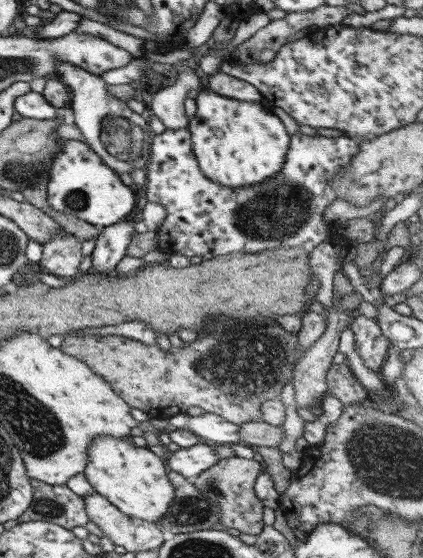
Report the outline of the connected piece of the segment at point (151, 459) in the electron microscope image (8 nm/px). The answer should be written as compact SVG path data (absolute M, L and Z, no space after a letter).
M98 435L92 439L87 448L87 467L84 474L87 481L99 495L106 497L115 507L123 513L134 518L158 525L158 521L168 512L170 503L175 497L175 492L167 477L167 466L164 459L160 459L149 447L138 447L123 438L114 438L110 435Z

